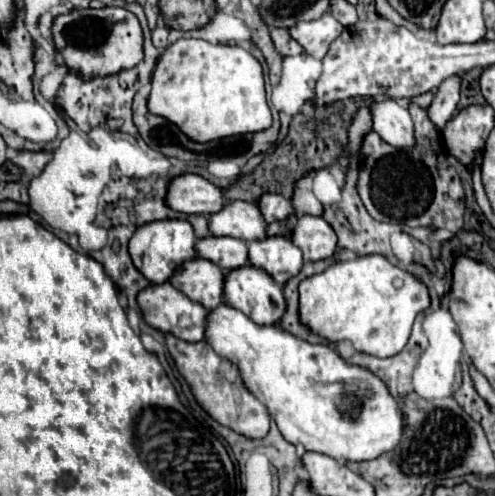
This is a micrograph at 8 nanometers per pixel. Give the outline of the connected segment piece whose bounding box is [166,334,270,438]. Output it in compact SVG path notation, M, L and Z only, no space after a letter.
M166 334L166 346L174 356L176 368L192 386L196 400L214 420L218 420L222 426L228 426L246 438L264 438L268 434L270 416L266 406L262 406L262 402L242 386L242 378L230 360L218 356L212 350L212 346L204 340L198 344L190 344L182 342L180 338L174 338L172 334Z

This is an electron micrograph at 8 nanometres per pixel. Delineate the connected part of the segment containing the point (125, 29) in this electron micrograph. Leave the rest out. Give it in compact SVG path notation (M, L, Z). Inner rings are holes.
M74 8L68 14L54 18L52 24L58 54L66 66L80 72L84 78L116 74L118 70L134 68L144 58L144 34L138 18L126 8Z

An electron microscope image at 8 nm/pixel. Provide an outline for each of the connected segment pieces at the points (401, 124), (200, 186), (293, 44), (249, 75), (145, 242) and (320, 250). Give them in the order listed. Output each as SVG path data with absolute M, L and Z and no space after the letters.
M376 96L370 110L374 114L374 132L378 132L384 142L404 150L414 148L414 124L408 108L392 98Z
M182 174L168 186L166 204L186 214L216 214L224 208L224 190L198 174Z
M272 28L272 40L274 40L276 50L282 56L296 56L296 54L304 52L302 46L290 36L290 32L286 28Z
M178 38L160 56L152 76L148 110L174 122L194 142L260 132L272 126L260 62L240 46L210 44L198 38Z
M158 220L158 222L150 222L146 226L140 226L134 234L134 238L130 238L130 256L132 262L138 270L142 270L142 274L146 274L146 278L150 278L150 282L154 284L164 284L172 278L174 270L178 266L182 266L188 260L194 260L196 254L196 232L194 226L186 220Z
M302 216L292 232L292 242L304 252L310 262L334 256L338 238L332 226L322 216Z

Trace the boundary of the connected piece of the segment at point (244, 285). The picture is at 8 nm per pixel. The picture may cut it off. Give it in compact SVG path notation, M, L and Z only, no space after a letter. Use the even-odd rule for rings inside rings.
M242 266L238 270L232 270L226 276L224 302L230 304L232 308L240 310L242 314L246 314L254 324L258 324L258 326L272 326L286 312L286 300L284 300L284 292L282 290L284 288L278 286L274 282L274 278L266 270L254 268L254 266Z

